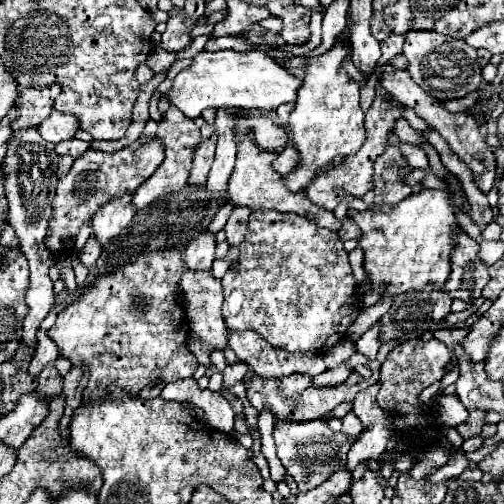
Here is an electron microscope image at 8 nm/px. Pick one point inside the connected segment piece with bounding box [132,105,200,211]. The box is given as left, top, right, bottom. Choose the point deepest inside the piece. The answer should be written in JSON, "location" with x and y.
{"location":[179,135]}

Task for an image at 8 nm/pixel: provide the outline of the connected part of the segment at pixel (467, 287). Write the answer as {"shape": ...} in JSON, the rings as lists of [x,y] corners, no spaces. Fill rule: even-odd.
{"shape":[[[454,229],[452,239],[456,241],[450,253],[452,271],[444,285],[444,293],[452,299],[472,303],[480,297],[484,285],[490,281],[486,263],[480,259],[480,245],[466,231]]]}

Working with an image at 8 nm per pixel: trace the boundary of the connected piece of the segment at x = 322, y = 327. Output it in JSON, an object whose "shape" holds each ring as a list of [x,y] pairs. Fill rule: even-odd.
{"shape":[[[252,211],[244,241],[238,245],[238,271],[228,271],[222,279],[224,305],[222,317],[230,331],[258,331],[272,347],[294,351],[326,351],[346,337],[348,325],[358,317],[360,303],[356,297],[356,279],[352,275],[348,253],[336,231],[318,227],[296,213]]]}

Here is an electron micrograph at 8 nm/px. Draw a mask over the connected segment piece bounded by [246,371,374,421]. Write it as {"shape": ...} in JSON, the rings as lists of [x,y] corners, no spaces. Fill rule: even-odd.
{"shape":[[[356,371],[338,387],[326,387],[326,389],[318,389],[314,385],[310,385],[310,377],[308,375],[292,375],[292,377],[284,377],[284,379],[262,379],[262,377],[254,377],[246,389],[248,389],[248,399],[250,403],[256,407],[256,411],[268,409],[272,411],[278,419],[290,419],[290,421],[308,421],[308,419],[320,419],[326,411],[332,411],[334,407],[354,401],[356,393],[366,389],[370,383],[374,383],[374,379],[362,379],[362,375],[358,375]]]}

